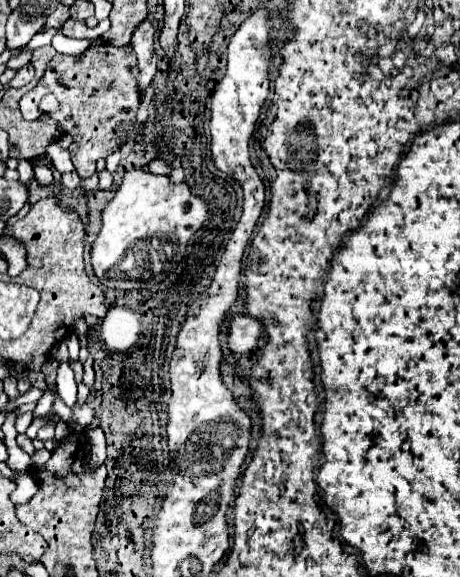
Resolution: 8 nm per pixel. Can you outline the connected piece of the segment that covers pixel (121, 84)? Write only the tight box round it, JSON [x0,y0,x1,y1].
[21,42,141,178]

